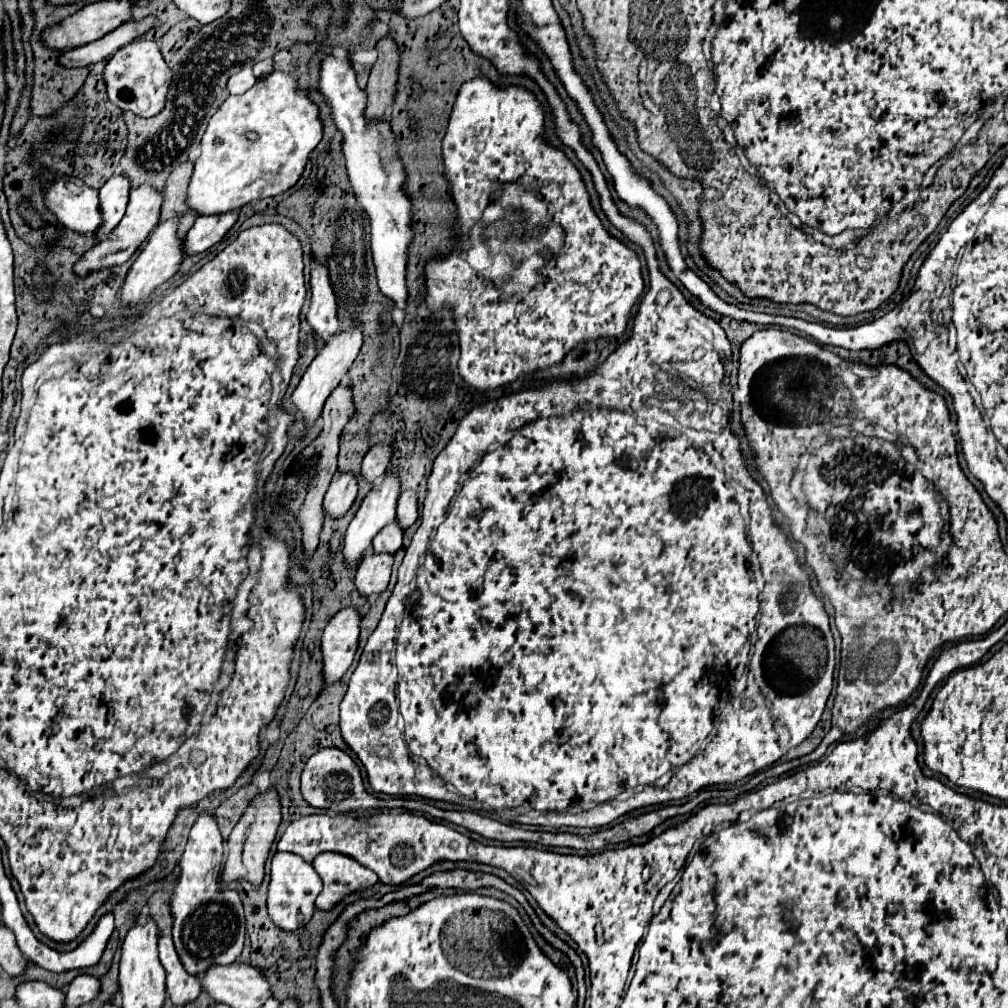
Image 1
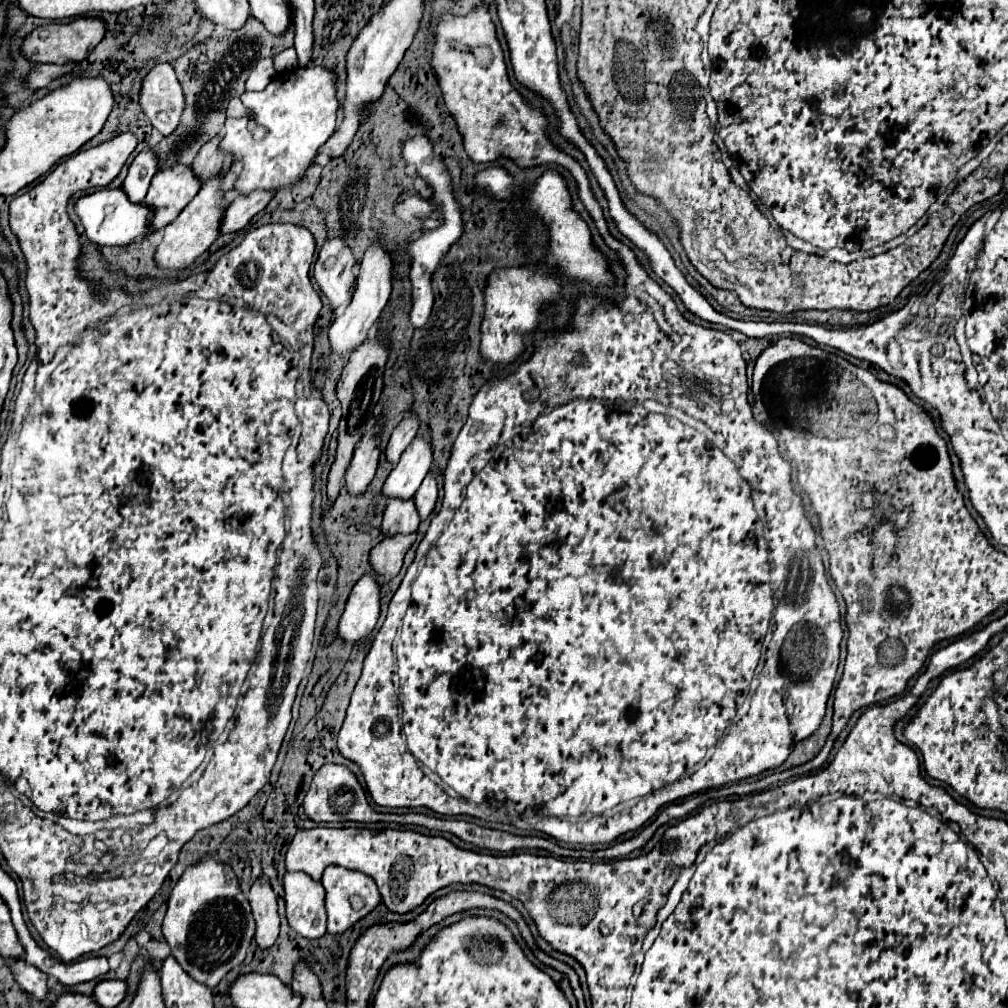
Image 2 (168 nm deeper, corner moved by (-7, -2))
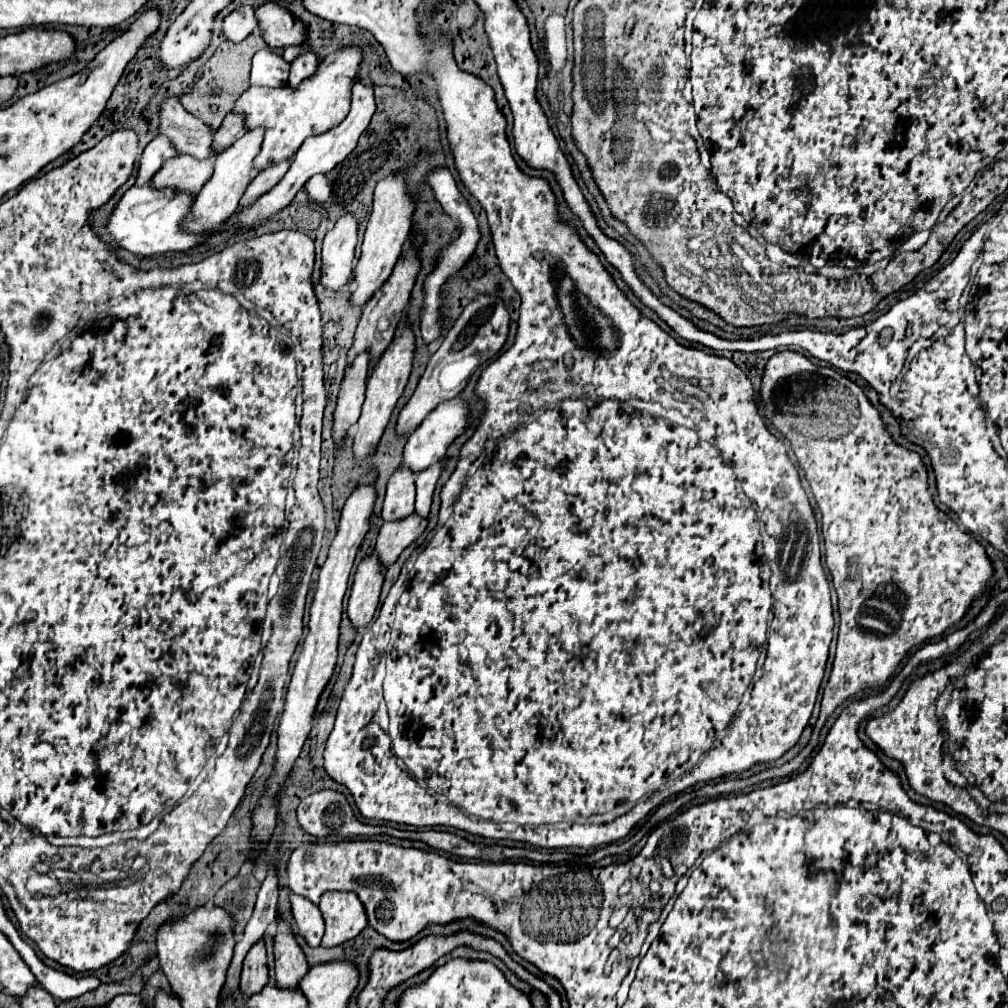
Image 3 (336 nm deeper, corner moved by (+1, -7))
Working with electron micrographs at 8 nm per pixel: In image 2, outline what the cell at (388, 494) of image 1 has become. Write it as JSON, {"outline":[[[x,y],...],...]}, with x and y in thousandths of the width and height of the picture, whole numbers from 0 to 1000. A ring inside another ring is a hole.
{"outline":[[[411,435],[409,440],[399,450],[397,458],[385,470],[381,478],[379,492],[383,496],[407,496],[417,484],[421,472],[429,460],[429,442],[423,435]]]}

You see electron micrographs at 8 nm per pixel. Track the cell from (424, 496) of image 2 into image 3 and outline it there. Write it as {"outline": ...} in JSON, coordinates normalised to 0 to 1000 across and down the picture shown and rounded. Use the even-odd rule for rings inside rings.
{"outline":[[[440,459],[427,461],[421,465],[421,469],[415,469],[413,473],[413,509],[419,513],[425,513],[427,509],[427,499],[429,499],[429,489],[433,485],[433,479],[440,467]]]}

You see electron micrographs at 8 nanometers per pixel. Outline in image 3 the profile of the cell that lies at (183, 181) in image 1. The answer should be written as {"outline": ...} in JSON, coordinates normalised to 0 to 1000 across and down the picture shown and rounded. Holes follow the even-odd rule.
{"outline":[[[228,112],[220,120],[218,128],[212,132],[212,144],[214,144],[216,152],[222,150],[222,148],[226,148],[242,132],[244,132],[244,128],[242,128],[242,116],[238,116],[238,112]]]}

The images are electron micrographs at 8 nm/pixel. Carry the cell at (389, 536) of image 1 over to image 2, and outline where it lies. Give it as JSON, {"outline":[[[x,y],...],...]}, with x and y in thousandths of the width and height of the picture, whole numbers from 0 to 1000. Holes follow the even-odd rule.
{"outline":[[[387,496],[381,506],[379,516],[379,530],[381,532],[401,532],[415,526],[417,514],[411,502],[411,496]]]}

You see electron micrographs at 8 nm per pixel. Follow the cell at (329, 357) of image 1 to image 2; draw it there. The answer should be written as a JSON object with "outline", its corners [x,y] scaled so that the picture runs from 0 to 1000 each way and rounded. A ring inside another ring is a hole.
{"outline":[[[371,242],[363,248],[361,258],[357,262],[357,270],[355,270],[355,280],[353,280],[353,290],[349,300],[345,302],[345,306],[339,310],[339,313],[335,313],[329,323],[327,323],[327,343],[329,343],[329,351],[327,351],[327,359],[333,359],[335,355],[345,355],[353,345],[357,345],[357,341],[365,335],[365,329],[371,325],[373,317],[377,315],[385,296],[387,296],[387,270],[389,270],[389,256],[387,252],[377,244]]]}

